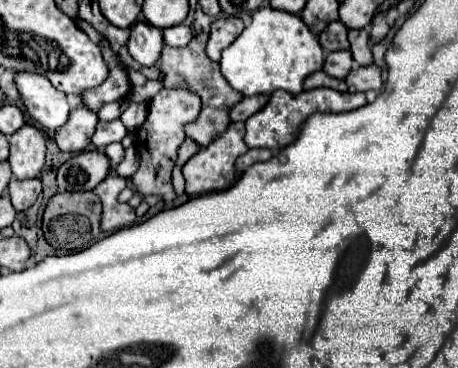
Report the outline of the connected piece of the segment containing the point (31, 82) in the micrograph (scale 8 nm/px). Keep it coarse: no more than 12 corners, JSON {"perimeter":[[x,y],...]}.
{"perimeter":[[16,73],[26,111],[48,133],[68,119],[66,95],[40,73]]}

